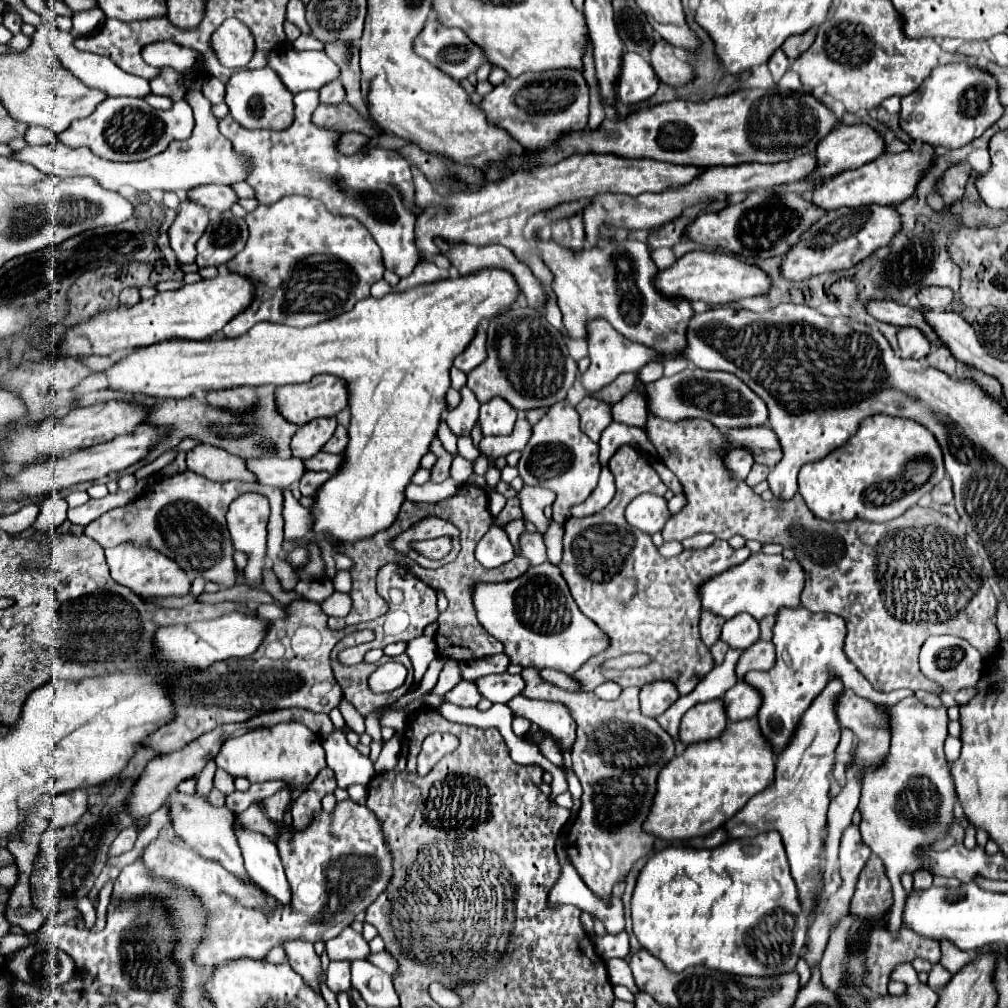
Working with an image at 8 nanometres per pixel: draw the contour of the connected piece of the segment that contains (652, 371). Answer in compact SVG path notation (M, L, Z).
M657 361L647 363L643 369L639 369L637 377L639 377L639 381L641 381L643 385L653 383L653 381L657 381L657 379L661 379L661 377L663 377L663 365L661 365L661 363L657 363Z

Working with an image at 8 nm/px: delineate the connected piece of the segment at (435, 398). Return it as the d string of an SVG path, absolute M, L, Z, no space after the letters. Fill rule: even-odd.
M483 269L471 275L455 275L435 283L417 285L409 291L389 291L381 299L361 299L351 311L339 315L337 319L329 319L305 329L283 327L277 323L257 323L251 331L247 331L247 335L235 339L173 339L151 347L141 347L111 365L105 373L111 389L177 399L221 387L283 387L289 383L309 381L319 373L331 373L347 379L347 383L351 383L351 421L347 425L349 441L337 473L313 495L311 531L321 533L329 545L355 545L357 541L371 539L375 533L395 523L405 501L405 489L415 471L421 467L421 459L429 451L431 441L437 437L439 423L447 411L445 397L451 387L449 369L453 367L455 357L471 343L483 319L491 321L493 317L509 311L519 297L521 289L509 271Z

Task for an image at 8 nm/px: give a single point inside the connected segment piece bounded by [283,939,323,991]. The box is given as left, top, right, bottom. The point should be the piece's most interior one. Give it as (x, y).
(301, 956)

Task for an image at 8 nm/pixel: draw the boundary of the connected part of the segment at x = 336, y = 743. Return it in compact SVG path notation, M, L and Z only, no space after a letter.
M333 731L329 733L325 739L323 739L323 749L327 753L327 765L335 771L335 777L337 777L337 785L341 789L347 789L349 785L369 785L369 781L375 777L375 769L373 769L373 775L367 775L367 769L369 769L369 759L363 757L355 747L351 747L345 739L343 733L339 731Z

